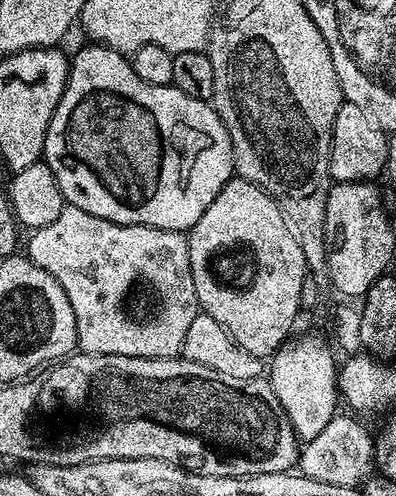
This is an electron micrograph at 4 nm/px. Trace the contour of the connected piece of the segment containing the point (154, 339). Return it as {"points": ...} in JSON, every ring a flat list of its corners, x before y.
{"points":[[65,204,62,215,54,219,54,223,46,223,46,227,31,230,26,256,42,271,54,277,56,282,66,291,66,299,70,299,70,307,74,309,76,324,76,344,85,353,109,353,110,355,130,355,131,357,174,357,180,353,182,343,186,339,186,331,190,323,194,323,198,306,194,291,194,275,190,271,190,247,188,238,179,229,159,229,149,225,123,225,106,219,98,219,98,215,90,215,90,211,82,211,78,207]]}

